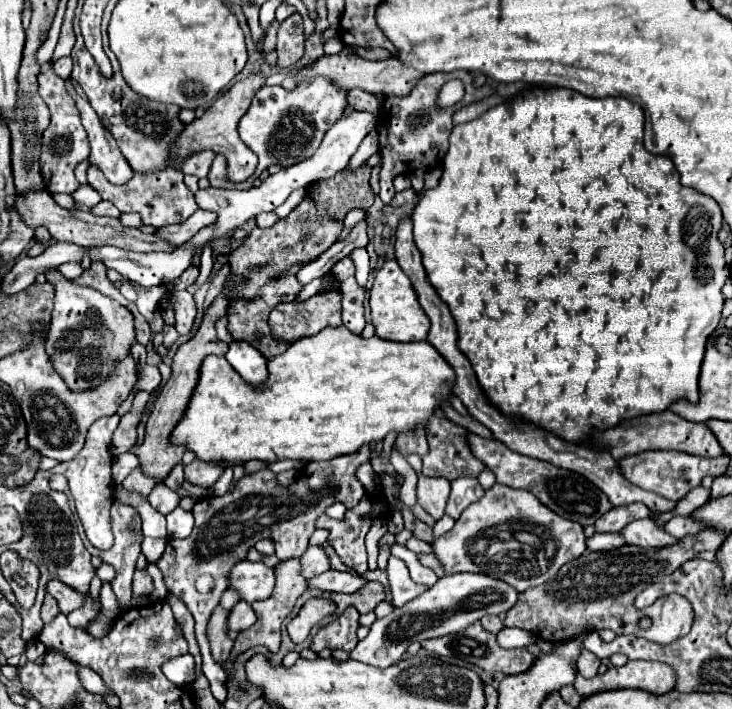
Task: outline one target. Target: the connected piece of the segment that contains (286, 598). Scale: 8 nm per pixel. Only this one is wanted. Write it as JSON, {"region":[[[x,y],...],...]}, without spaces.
{"region":[[[291,557],[291,559],[279,561],[279,565],[275,567],[275,577],[277,577],[277,585],[275,585],[271,597],[265,599],[265,601],[255,601],[255,603],[251,605],[253,611],[257,613],[257,621],[255,621],[255,625],[251,625],[249,629],[245,629],[245,631],[241,631],[241,633],[237,635],[235,647],[233,647],[233,653],[231,653],[231,659],[225,663],[225,671],[227,671],[227,673],[229,673],[231,661],[233,661],[239,653],[243,653],[245,649],[251,649],[251,647],[255,647],[255,645],[265,645],[265,647],[269,647],[271,653],[279,651],[279,645],[281,645],[281,625],[283,625],[285,617],[293,611],[293,605],[295,605],[297,597],[307,589],[307,579],[301,575],[301,559],[299,559],[299,557]]]}

